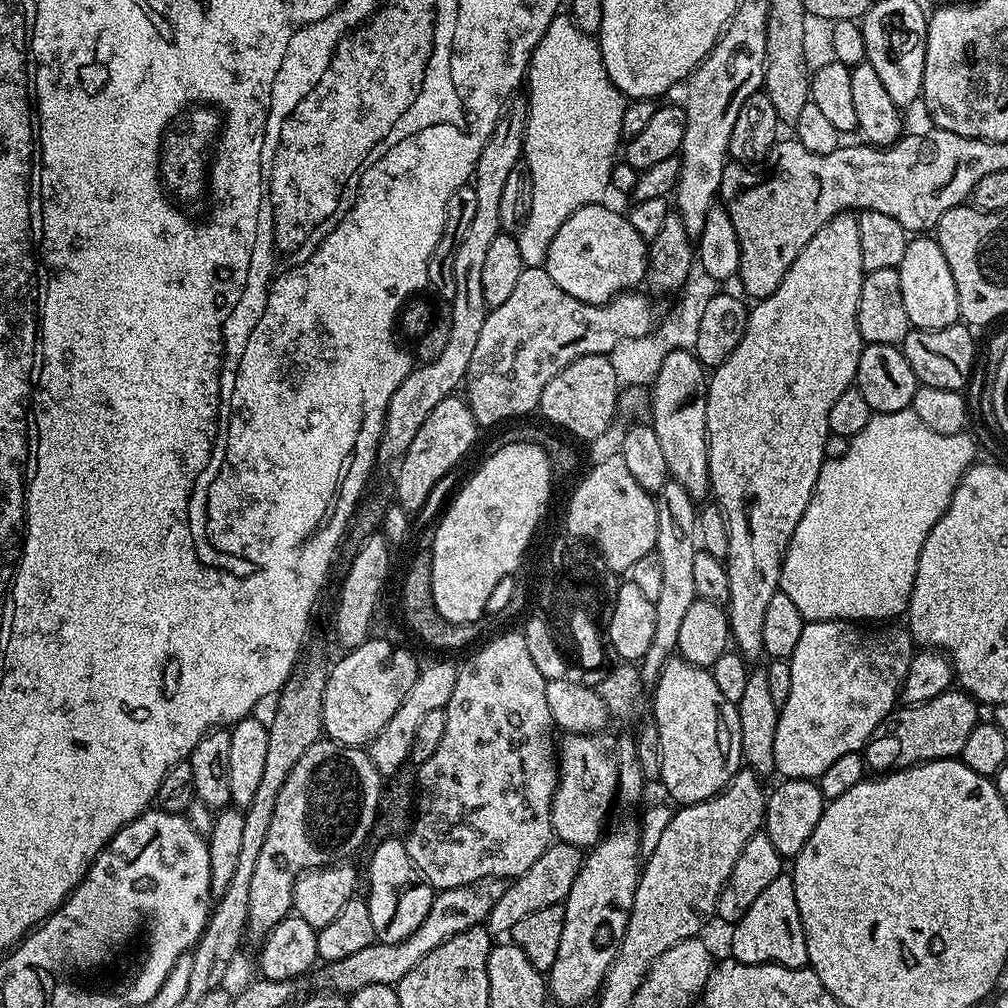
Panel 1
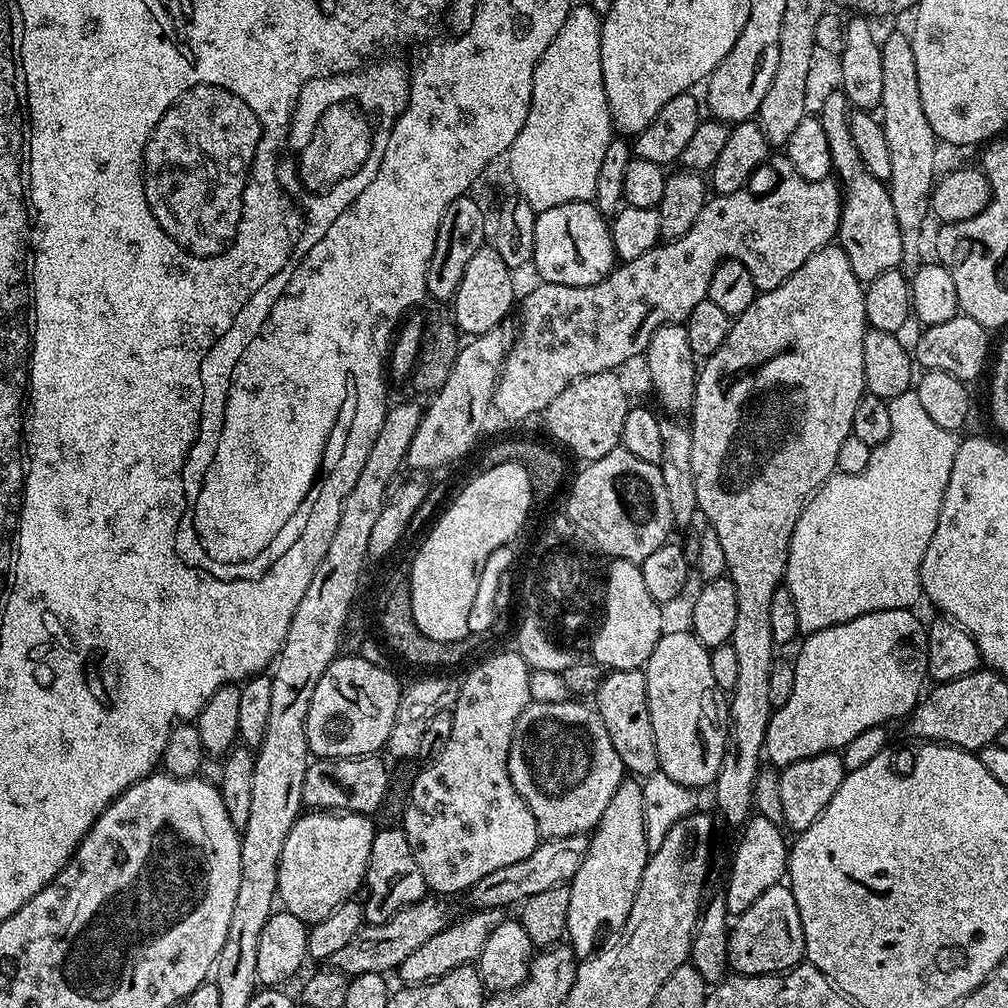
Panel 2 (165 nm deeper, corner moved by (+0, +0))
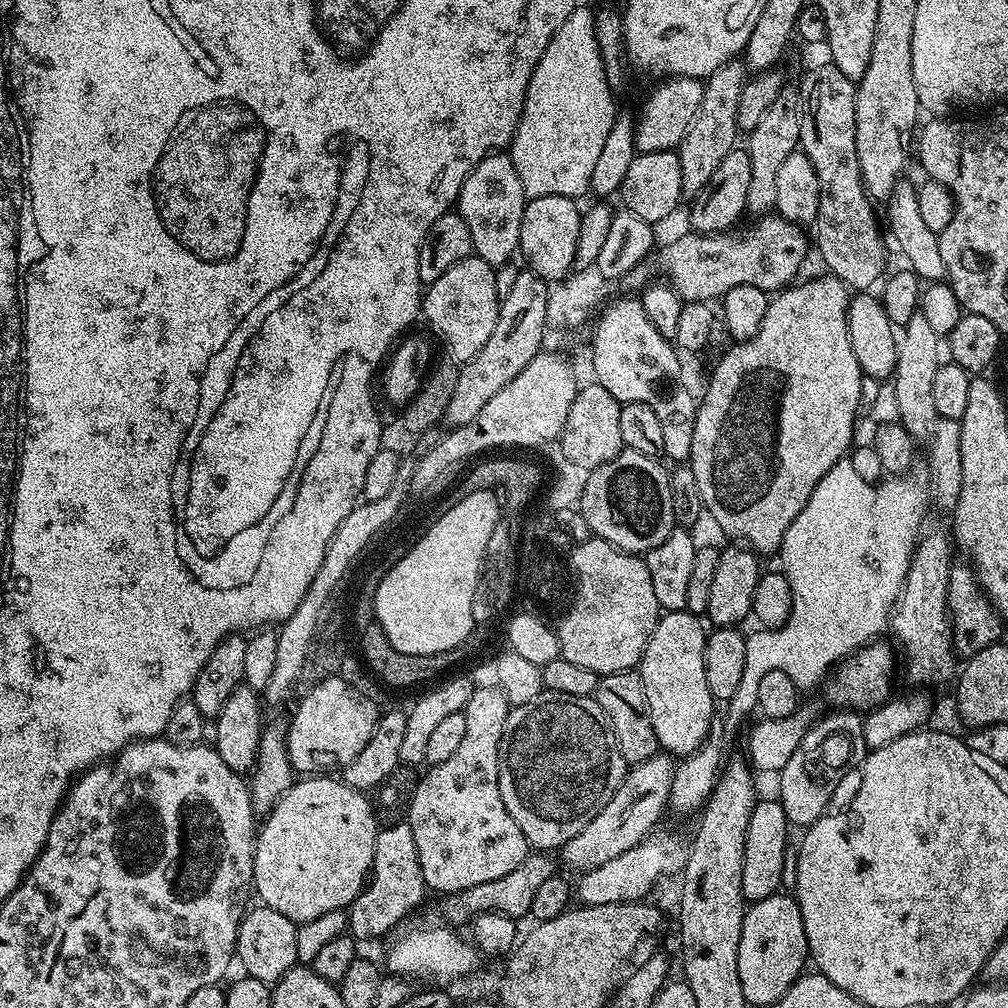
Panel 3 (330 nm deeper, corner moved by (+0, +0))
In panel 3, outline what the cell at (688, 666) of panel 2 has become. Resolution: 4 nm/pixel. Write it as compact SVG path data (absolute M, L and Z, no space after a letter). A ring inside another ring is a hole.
M687 610L664 612L656 623L654 634L650 634L644 657L640 659L638 671L644 683L644 693L650 714L650 726L658 734L661 749L673 758L683 758L698 750L710 730L712 705L710 686L706 686L706 666L704 665L705 621Z

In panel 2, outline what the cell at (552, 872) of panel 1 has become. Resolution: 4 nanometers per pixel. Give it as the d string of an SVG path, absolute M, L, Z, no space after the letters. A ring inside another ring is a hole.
M481 908L469 913L469 916L464 916L461 920L453 919L447 928L434 934L434 938L429 938L422 946L418 946L418 950L406 957L406 962L402 962L398 969L401 985L428 984L431 980L442 978L442 974L450 974L450 970L458 966L475 965L486 947L486 938L494 934L494 926L501 924L506 916L499 908Z

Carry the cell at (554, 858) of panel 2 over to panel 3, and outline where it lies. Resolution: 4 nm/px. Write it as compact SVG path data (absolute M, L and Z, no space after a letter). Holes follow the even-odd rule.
M657 754L646 758L646 762L631 765L625 771L624 780L618 786L614 798L610 798L610 802L606 802L606 806L602 806L602 810L598 810L598 814L594 814L594 818L590 818L590 822L586 822L584 828L578 830L578 834L574 834L574 838L570 838L570 842L566 842L563 848L559 849L558 856L562 864L564 859L566 867L573 868L576 874L583 874L598 866L606 866L610 858L618 858L618 854L626 854L626 850L638 846L652 835L659 825L656 823L659 822L660 815L669 807L671 780L674 778L676 765L677 761L667 754Z

